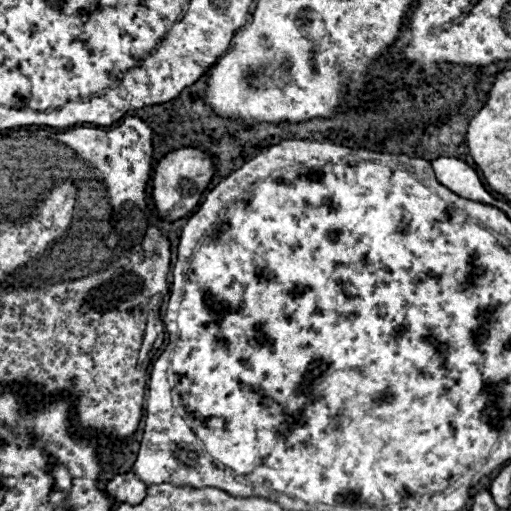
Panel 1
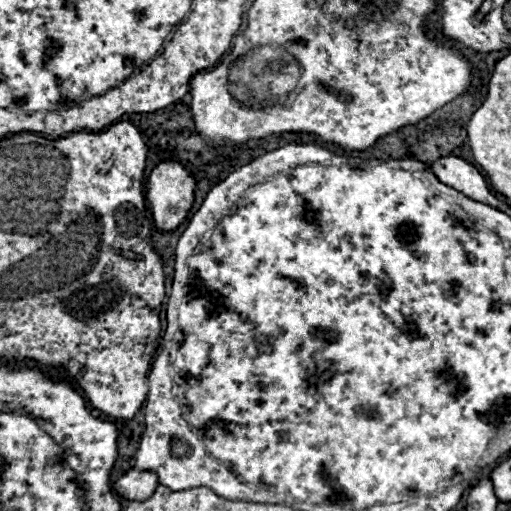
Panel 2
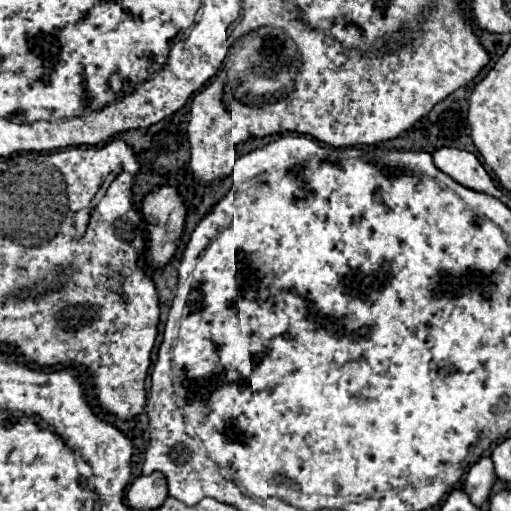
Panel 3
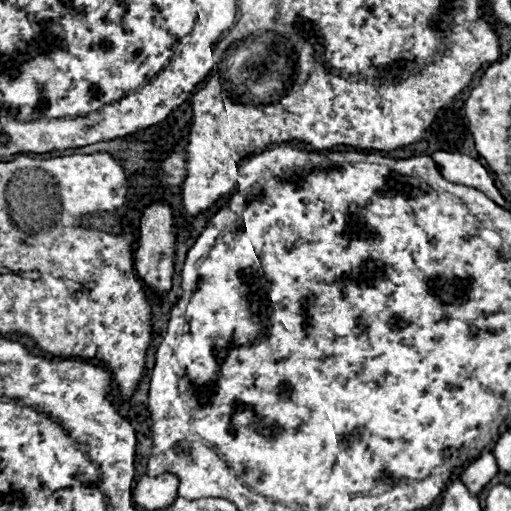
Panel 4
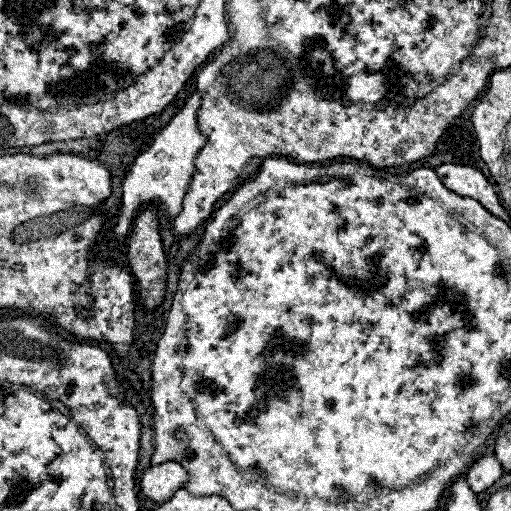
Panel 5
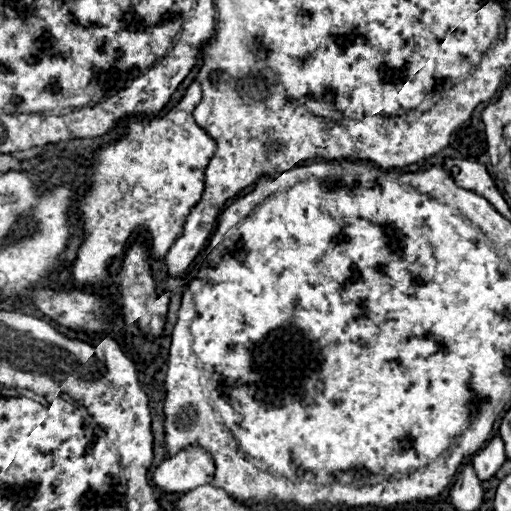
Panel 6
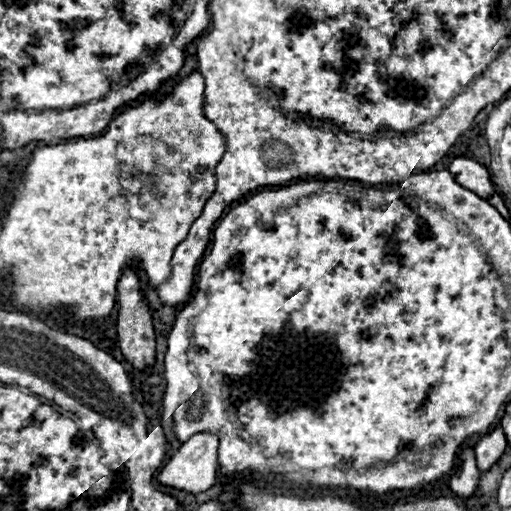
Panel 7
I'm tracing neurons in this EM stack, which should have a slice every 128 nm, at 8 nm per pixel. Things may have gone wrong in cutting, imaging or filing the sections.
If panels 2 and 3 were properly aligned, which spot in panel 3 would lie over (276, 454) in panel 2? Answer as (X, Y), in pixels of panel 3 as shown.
(275, 443)

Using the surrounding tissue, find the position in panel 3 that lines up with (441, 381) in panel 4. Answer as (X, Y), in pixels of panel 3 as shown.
(442, 380)

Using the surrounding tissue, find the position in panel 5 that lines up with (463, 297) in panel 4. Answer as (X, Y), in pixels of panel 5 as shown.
(465, 307)

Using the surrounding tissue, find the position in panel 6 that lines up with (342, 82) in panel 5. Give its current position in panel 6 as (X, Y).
(336, 88)

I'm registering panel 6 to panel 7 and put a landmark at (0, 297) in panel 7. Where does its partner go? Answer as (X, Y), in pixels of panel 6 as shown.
(0, 296)

